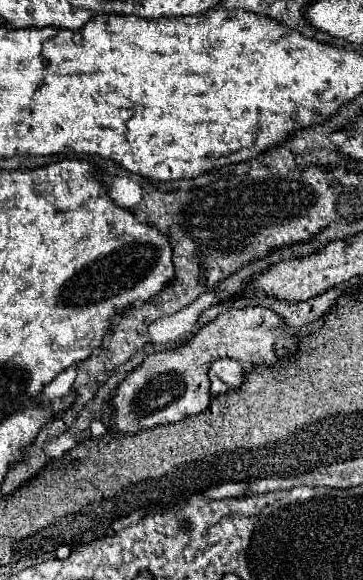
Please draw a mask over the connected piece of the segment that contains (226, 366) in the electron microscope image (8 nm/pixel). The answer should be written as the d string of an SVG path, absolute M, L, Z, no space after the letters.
M230 358L212 362L210 374L208 374L210 382L212 382L210 392L216 396L216 394L226 394L226 392L238 390L238 386L244 380L244 374L246 374L246 368L240 362L234 362Z

